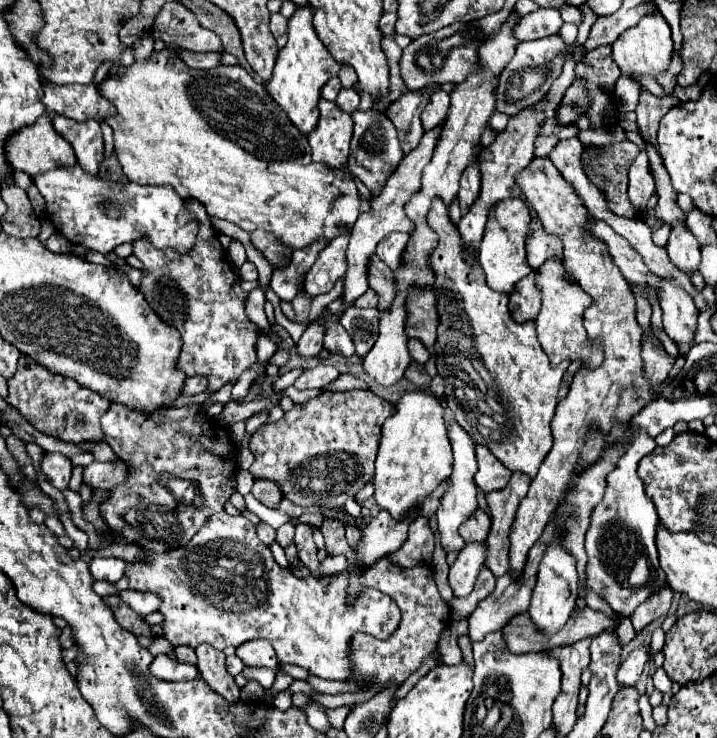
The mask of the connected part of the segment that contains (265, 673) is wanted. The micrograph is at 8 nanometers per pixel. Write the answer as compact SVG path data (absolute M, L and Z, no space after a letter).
M245 667L243 675L249 681L259 681L265 689L269 689L271 683L273 683L273 679L275 679L275 671L271 671L271 669L257 669L257 667L255 669L253 667Z

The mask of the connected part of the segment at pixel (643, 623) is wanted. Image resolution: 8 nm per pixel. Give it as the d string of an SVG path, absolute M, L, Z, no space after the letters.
M663 589L659 593L655 593L653 597L649 597L645 603L641 603L637 607L637 611L631 615L631 623L635 627L635 631L643 631L651 621L665 617L669 607L671 607L671 597L673 597L673 589Z

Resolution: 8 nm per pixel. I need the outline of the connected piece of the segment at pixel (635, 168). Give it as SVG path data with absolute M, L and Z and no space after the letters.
M626 132L626 137L640 147L639 157L635 159L629 171L629 201L637 211L641 211L641 205L647 205L647 201L655 193L655 183L649 175L649 159L647 159L646 145L641 134Z

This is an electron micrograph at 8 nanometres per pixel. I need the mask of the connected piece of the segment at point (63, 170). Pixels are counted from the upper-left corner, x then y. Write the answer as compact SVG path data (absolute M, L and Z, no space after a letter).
M79 165L59 167L55 171L35 175L33 183L47 201L47 215L49 215L51 223L55 225L57 233L61 233L71 243L79 243L87 249L93 249L99 253L109 253L117 245L121 245L125 241L135 241L139 237L147 237L155 247L173 247L177 251L191 251L191 247L195 243L197 219L185 209L183 199L171 187L127 183L127 185L123 185L123 191L121 191L117 185L111 185L99 177L87 175Z

